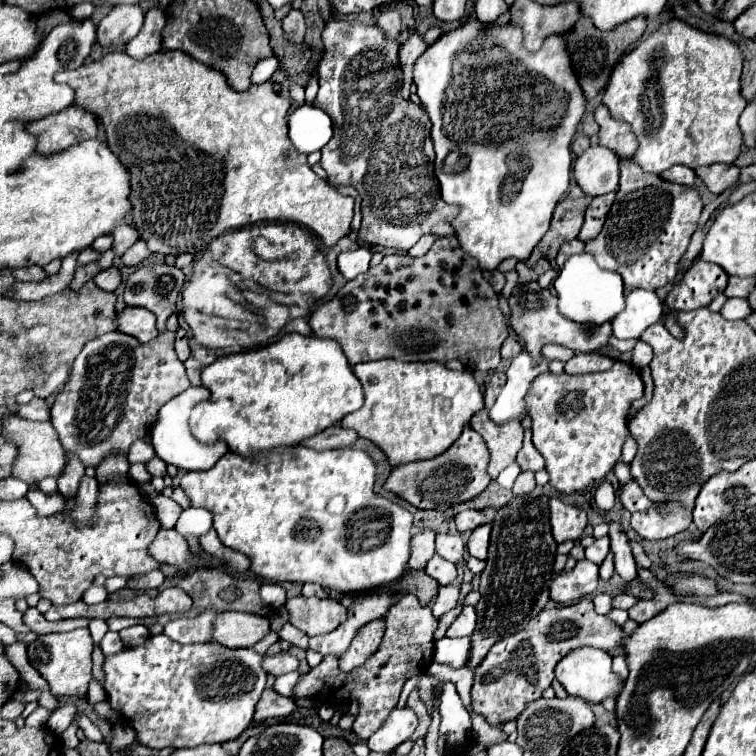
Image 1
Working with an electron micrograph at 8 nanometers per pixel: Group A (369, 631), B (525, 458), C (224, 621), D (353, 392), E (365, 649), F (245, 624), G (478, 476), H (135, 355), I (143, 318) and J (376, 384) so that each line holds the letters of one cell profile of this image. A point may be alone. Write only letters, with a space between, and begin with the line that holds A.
A E
B
C F
D
G
H
I
J

